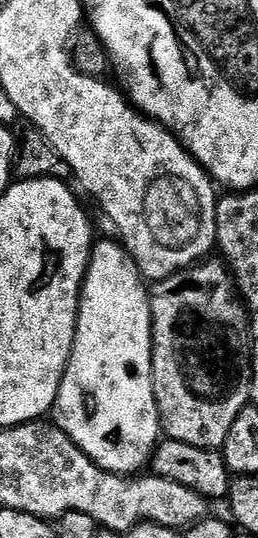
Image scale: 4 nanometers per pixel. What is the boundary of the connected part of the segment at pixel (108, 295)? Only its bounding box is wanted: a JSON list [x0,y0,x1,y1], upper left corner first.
[54,239,162,471]

